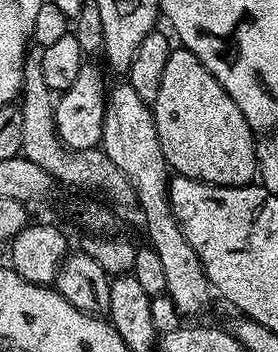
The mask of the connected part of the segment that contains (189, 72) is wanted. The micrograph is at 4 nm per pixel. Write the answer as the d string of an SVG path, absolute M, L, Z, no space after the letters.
M177 47L166 58L162 86L158 86L158 98L151 101L150 107L162 154L173 173L223 188L240 188L257 179L252 127L242 118L242 110L234 106L234 98L222 90L218 78L187 48Z

